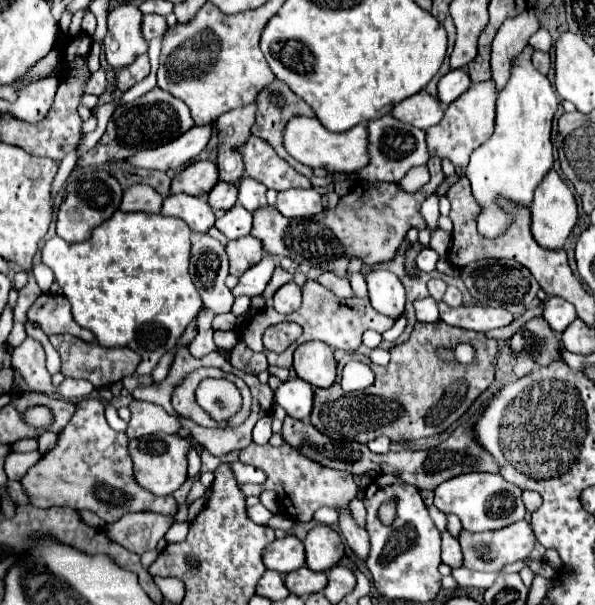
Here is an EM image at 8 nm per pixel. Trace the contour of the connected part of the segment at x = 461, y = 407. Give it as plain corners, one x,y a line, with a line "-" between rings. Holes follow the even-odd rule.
417,322
413,326
409,340
393,346
389,352
391,352
391,362
383,368
373,366
369,358
359,356
359,360
365,362
375,372
375,382
365,390
345,392
341,388
341,380
335,380
335,384
329,388
315,388
315,404
311,410
311,424
319,432
329,434
329,436
341,436
345,440
355,440
361,444
367,444
369,440
379,438
379,436
387,436
391,442
409,442
409,440
441,434
447,428
451,428
451,424
455,424
469,410
469,406
475,402
475,398
479,394
483,394
491,386
491,382
495,380
495,366
493,364
499,354
499,344
497,344
497,340
491,340
481,332
455,328
445,322
433,322
433,324
-
445,342
451,342
451,350
455,350
455,346
461,342
471,344
475,348
473,362
459,364
459,362
441,360
437,350
441,346
445,346

